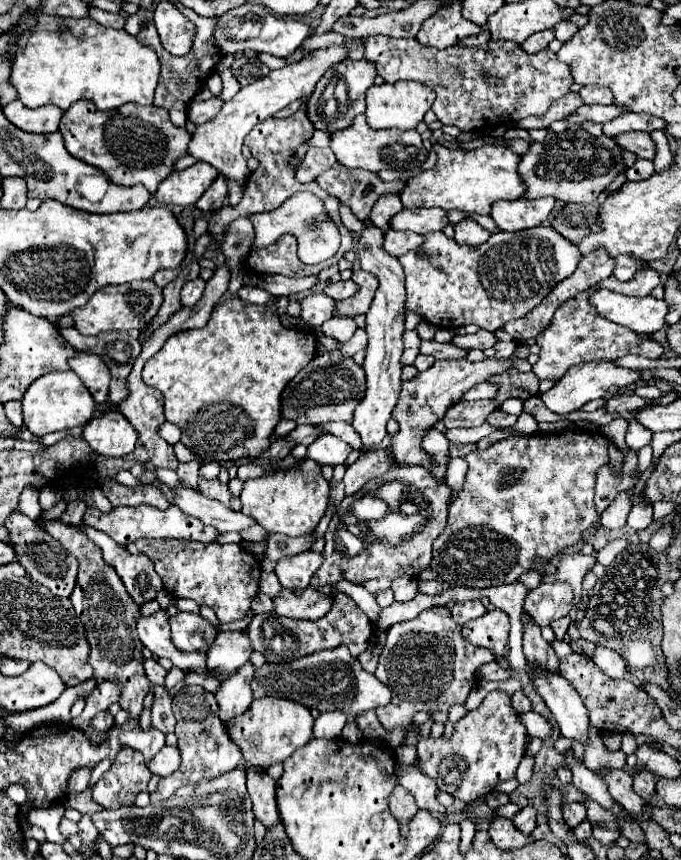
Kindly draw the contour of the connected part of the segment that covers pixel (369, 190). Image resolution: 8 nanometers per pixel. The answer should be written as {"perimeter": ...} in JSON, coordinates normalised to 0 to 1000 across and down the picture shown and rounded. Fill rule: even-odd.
{"perimeter":[[[498,188],[486,198],[471,200],[465,205],[465,214],[486,228],[492,228],[501,235],[507,235],[510,240],[515,240],[515,244],[521,247],[521,251],[527,256],[542,256],[545,237],[551,237],[551,233],[559,226],[568,226],[568,223],[589,226],[592,216],[595,216],[595,212],[589,212],[589,209],[562,212],[548,200],[515,198]]]}

